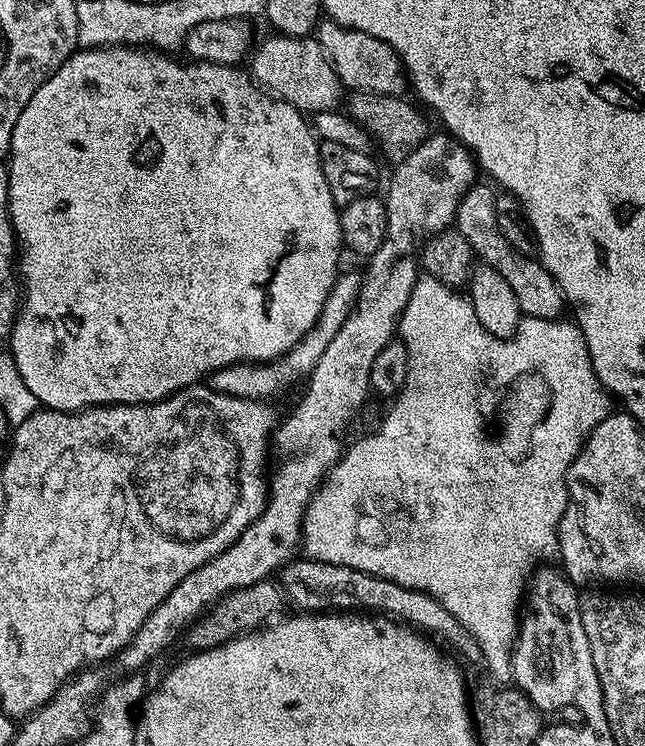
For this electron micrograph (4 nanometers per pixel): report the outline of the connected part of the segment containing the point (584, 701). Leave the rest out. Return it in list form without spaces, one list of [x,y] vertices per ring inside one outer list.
[[[540,566],[532,573],[526,589],[526,599],[522,604],[522,615],[518,620],[518,627],[515,632],[515,639],[512,646],[512,684],[519,688],[522,694],[526,694],[526,698],[530,698],[530,702],[544,714],[554,714],[562,706],[578,706],[582,710],[587,727],[597,730],[607,729],[608,715],[604,713],[604,699],[602,698],[602,686],[598,682],[598,670],[594,670],[594,658],[590,654],[590,638],[586,638],[586,626],[582,626],[582,596],[579,596],[577,585],[573,584],[563,571],[552,569],[552,566]]]

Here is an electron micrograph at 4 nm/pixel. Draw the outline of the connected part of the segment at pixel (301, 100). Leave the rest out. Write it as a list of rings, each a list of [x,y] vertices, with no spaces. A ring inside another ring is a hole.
[[[272,34],[269,40],[264,40],[261,44],[259,41],[255,45],[250,56],[251,60],[250,75],[252,79],[277,100],[284,100],[305,114],[336,110],[341,107],[342,85],[340,79],[338,74],[334,74],[330,62],[322,54],[315,38]]]

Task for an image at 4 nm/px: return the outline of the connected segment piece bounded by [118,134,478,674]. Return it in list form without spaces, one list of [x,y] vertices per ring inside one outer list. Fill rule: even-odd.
[[[429,134],[422,142],[422,146],[418,146],[418,150],[410,154],[410,158],[406,158],[401,164],[391,169],[392,177],[388,180],[388,196],[383,197],[384,213],[388,219],[386,236],[382,246],[378,246],[374,255],[367,257],[368,269],[362,272],[356,302],[351,305],[346,320],[340,324],[338,334],[330,338],[330,346],[326,346],[322,358],[318,358],[314,370],[307,376],[300,401],[293,406],[292,413],[285,420],[283,417],[274,429],[274,452],[280,455],[281,464],[277,466],[273,476],[271,473],[270,495],[262,514],[225,552],[218,554],[210,562],[206,562],[201,568],[184,578],[152,611],[150,618],[146,618],[146,622],[138,626],[138,634],[134,634],[134,638],[130,638],[127,646],[118,653],[118,661],[120,660],[121,666],[125,668],[123,670],[125,673],[144,670],[151,660],[156,660],[163,654],[164,648],[170,647],[179,636],[181,639],[186,630],[192,627],[194,621],[200,619],[223,596],[269,579],[273,574],[279,573],[280,569],[297,555],[302,544],[304,515],[308,510],[308,504],[311,503],[317,489],[324,483],[328,473],[340,461],[342,443],[340,444],[339,432],[355,418],[356,411],[364,404],[364,399],[370,396],[368,386],[370,366],[374,366],[374,358],[378,358],[382,346],[386,346],[397,335],[398,325],[401,323],[404,312],[413,301],[412,291],[418,279],[418,273],[416,273],[416,268],[418,272],[418,244],[415,244],[415,240],[435,236],[437,232],[449,231],[453,227],[456,211],[466,190],[477,183],[478,165],[475,155],[454,137],[447,134],[439,135]]]

